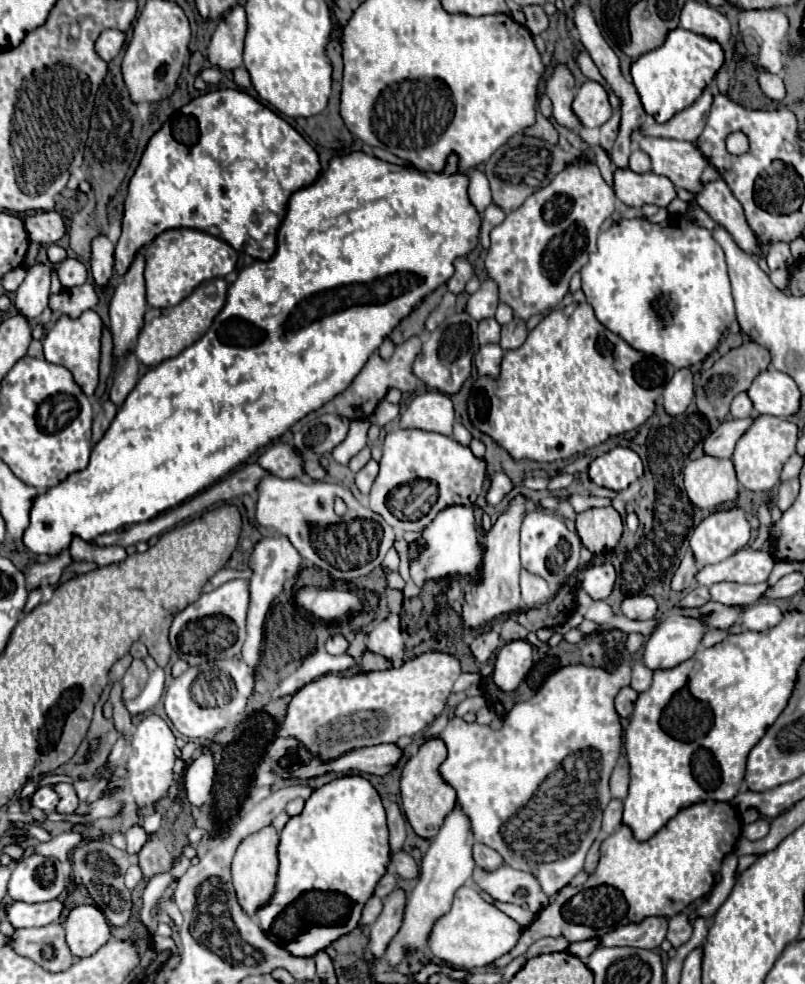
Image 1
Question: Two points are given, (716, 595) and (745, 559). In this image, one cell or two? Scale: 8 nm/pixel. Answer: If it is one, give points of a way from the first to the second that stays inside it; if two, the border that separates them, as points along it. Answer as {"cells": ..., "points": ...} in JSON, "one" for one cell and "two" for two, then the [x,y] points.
{"cells":"two","points":[[709,588],[711,588],[715,583],[720,582],[755,584],[762,583],[763,581],[768,581]]}

